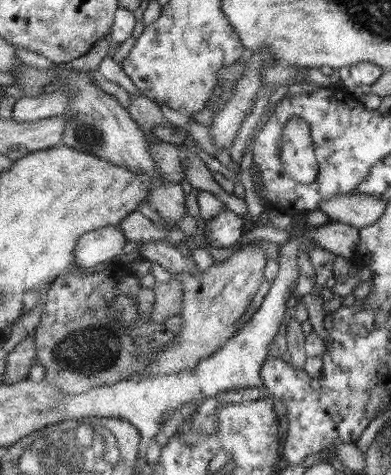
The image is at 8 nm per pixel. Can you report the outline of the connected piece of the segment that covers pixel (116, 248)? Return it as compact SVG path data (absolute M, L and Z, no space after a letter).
M108 225L94 232L84 233L78 239L74 251L76 264L82 268L94 268L99 263L112 261L122 253L127 240L120 225Z

